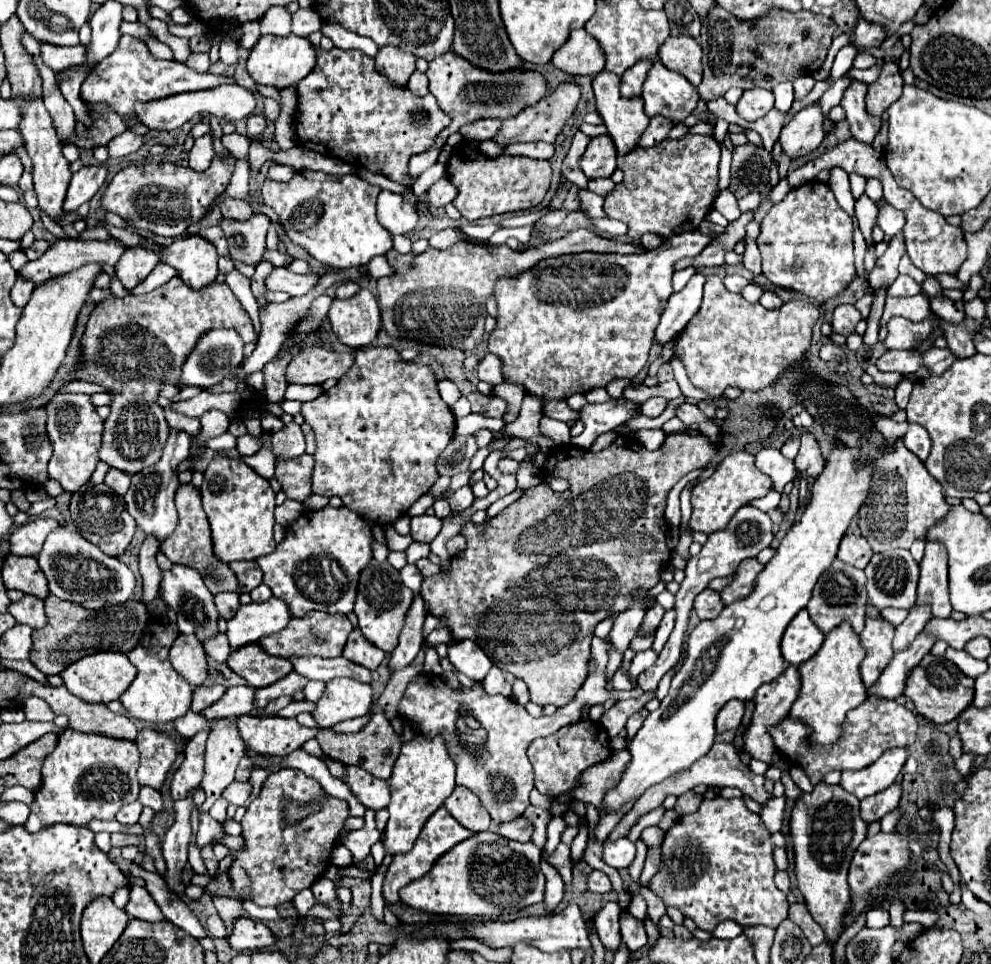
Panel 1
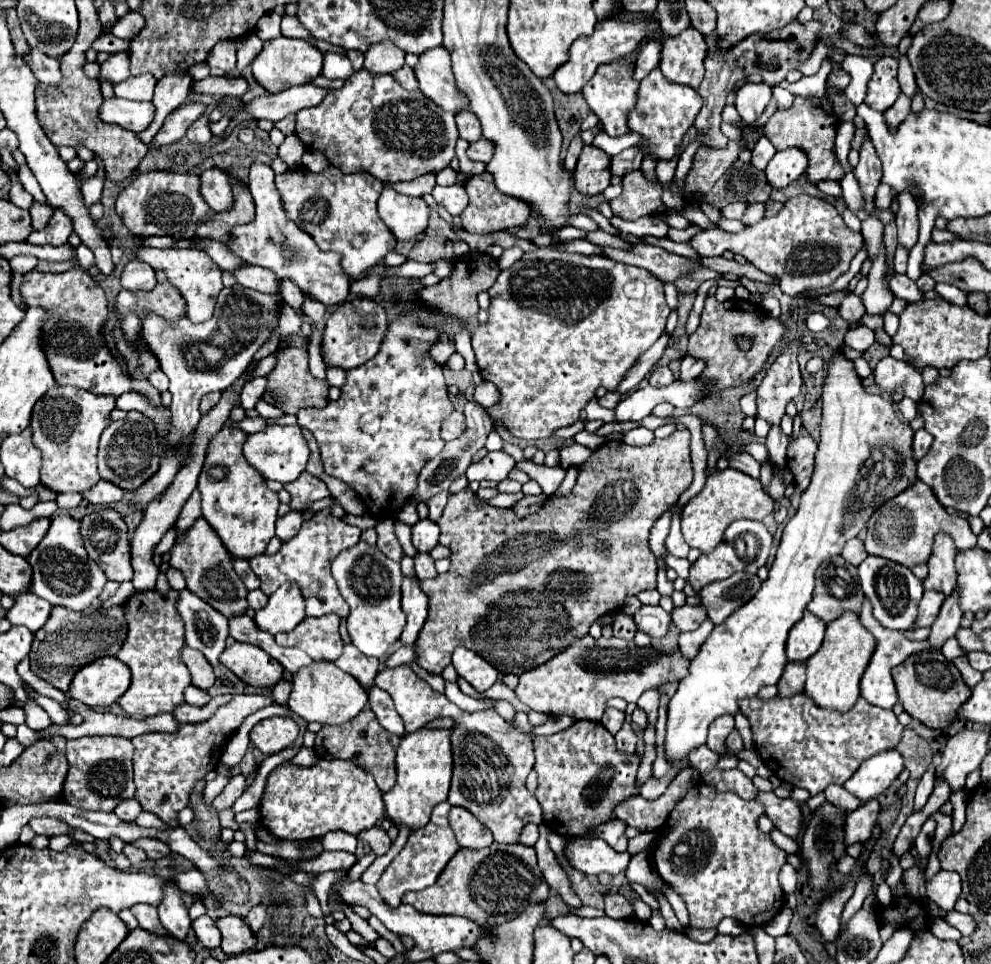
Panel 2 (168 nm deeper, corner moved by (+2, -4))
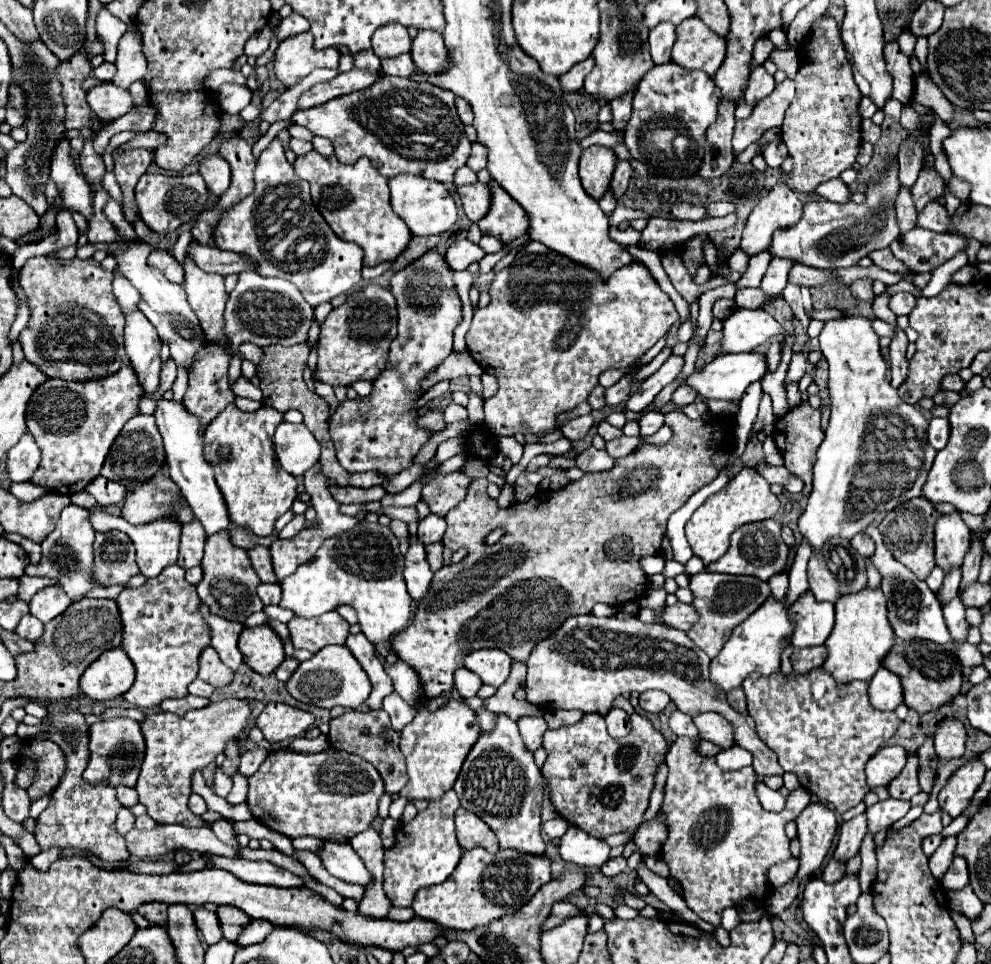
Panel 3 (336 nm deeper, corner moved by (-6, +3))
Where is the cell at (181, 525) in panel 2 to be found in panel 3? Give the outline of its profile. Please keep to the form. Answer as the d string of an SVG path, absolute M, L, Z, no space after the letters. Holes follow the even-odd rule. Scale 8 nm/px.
M193 520L191 524L187 524L183 528L177 564L183 566L183 568L193 568L193 566L201 564L205 540L207 540L207 536L205 536L205 530L203 530L199 520Z

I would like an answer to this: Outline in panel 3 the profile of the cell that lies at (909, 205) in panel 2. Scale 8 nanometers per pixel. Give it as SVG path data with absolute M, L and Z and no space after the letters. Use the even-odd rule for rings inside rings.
M925 166L919 172L919 178L915 182L915 186L911 188L913 192L913 200L917 204L917 210L921 212L931 200L945 196L945 180L935 172L933 166Z

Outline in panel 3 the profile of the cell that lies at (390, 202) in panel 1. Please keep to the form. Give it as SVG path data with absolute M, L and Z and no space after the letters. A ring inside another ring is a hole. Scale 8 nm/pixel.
M399 174L395 178L389 178L389 188L391 188L393 210L409 226L413 236L443 234L451 230L453 224L457 222L457 204L445 184L439 184L435 180L427 180L421 176Z

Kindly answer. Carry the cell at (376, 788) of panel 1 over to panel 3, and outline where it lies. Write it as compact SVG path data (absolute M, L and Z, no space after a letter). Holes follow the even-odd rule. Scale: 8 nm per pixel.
M277 748L271 750L267 760L259 766L259 770L253 776L249 776L249 794L245 804L249 806L253 818L289 838L313 836L319 840L349 842L351 836L371 826L371 822L377 816L377 802L383 792L385 788L379 772L369 762L365 762L355 754L343 750L305 754L305 752L295 752L291 748Z

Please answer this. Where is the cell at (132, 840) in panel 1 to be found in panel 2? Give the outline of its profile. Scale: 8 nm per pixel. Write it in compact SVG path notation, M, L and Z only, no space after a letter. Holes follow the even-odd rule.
M137 839L135 843L131 843L131 845L137 845L137 847L141 847L145 853L147 853L147 859L161 859L161 857L167 857L171 851L169 851L169 847L163 843L163 841L159 841L159 839L149 839L149 841L143 841L143 839Z

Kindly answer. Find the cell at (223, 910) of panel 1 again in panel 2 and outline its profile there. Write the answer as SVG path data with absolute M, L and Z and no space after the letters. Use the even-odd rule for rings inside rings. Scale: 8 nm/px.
M191 869L191 871L187 871L187 873L177 873L173 879L175 879L175 883L181 887L181 891L191 893L193 897L203 897L205 891L209 891L205 877L203 877L201 871L197 871L197 869Z

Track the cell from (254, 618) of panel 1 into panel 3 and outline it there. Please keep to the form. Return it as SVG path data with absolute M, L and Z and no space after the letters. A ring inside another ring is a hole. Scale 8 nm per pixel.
M359 522L351 532L343 532L343 536L331 536L327 538L315 558L295 570L295 574L287 576L287 580L281 582L283 608L293 610L297 616L313 618L321 616L325 612L337 610L339 606L347 604L357 612L359 626L369 642L379 644L391 640L395 634L399 634L403 628L407 628L411 620L411 596L407 592L405 580L403 580L403 554L399 550L399 540L391 532L389 526L381 526L379 522Z

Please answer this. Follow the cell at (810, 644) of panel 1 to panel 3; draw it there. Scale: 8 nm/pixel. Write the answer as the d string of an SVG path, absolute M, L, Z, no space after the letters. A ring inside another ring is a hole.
M805 592L791 606L791 620L795 624L791 634L791 644L795 648L819 646L825 644L827 636L833 630L835 610L833 604L817 602L811 592Z

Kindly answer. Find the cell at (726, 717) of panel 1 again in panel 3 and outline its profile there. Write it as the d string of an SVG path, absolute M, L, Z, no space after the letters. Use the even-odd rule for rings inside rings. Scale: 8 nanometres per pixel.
M715 712L697 714L693 718L693 724L697 726L701 740L709 740L709 742L713 742L713 744L717 744L721 748L731 748L735 744L731 724L723 716L719 716Z

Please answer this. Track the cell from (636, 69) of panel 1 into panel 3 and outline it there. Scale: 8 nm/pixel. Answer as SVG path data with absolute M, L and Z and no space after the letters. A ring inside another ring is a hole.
M657 24L649 32L649 44L651 44L651 56L655 64L665 64L671 60L671 48L675 44L675 26L673 24Z

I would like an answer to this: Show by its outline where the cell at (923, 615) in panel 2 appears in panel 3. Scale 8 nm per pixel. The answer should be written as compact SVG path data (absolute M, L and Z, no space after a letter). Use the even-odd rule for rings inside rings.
M961 566L959 568L949 568L945 572L945 580L943 580L943 588L939 592L939 600L951 600L953 596L957 596L959 592L959 584L961 584Z

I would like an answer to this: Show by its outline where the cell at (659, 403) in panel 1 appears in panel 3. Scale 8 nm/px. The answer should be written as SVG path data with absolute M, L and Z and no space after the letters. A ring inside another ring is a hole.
M685 384L685 386L681 386L681 388L677 388L677 390L673 392L673 402L675 402L675 404L679 404L679 406L693 404L695 400L697 400L695 390L693 390L693 388L687 388L687 384Z

